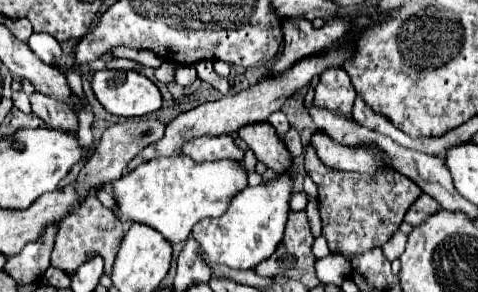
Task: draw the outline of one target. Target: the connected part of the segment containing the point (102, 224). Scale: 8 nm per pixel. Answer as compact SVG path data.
M91 196L87 202L83 202L79 212L73 212L71 216L67 216L67 220L63 220L59 224L53 252L51 252L51 266L59 268L67 274L73 274L75 268L79 268L79 264L83 264L83 260L87 260L89 256L101 254L105 260L105 272L109 274L121 238L123 238L123 224L117 218L117 214L113 210L105 208L97 200L97 196Z

